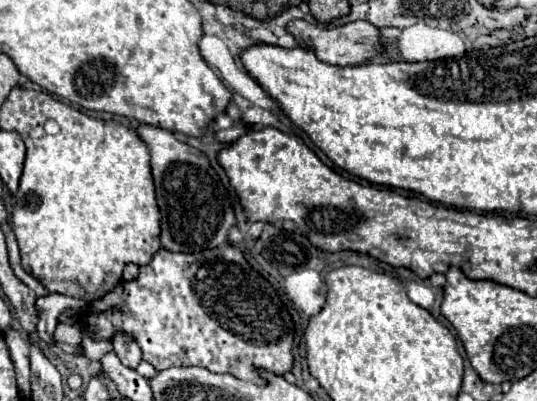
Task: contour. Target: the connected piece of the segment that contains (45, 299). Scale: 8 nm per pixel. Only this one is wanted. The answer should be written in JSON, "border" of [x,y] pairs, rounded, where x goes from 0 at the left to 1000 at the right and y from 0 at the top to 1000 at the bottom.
{"border":[[[89,728],[82,738],[67,743],[67,773],[71,773],[71,838],[97,858],[97,828],[108,808],[108,788],[119,773],[142,773],[142,778],[160,778],[160,753],[145,748],[145,743],[130,743],[119,733],[104,733],[104,728]]]}

